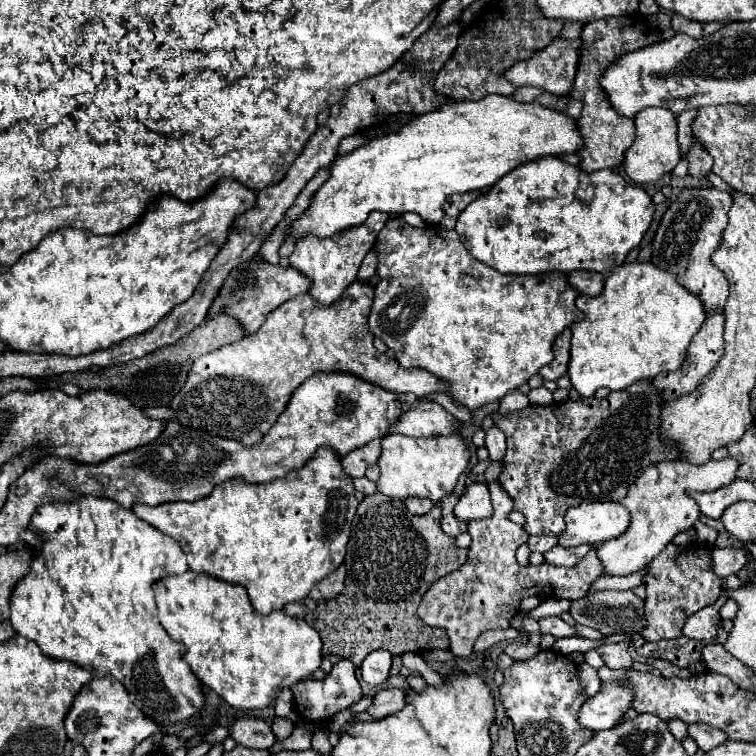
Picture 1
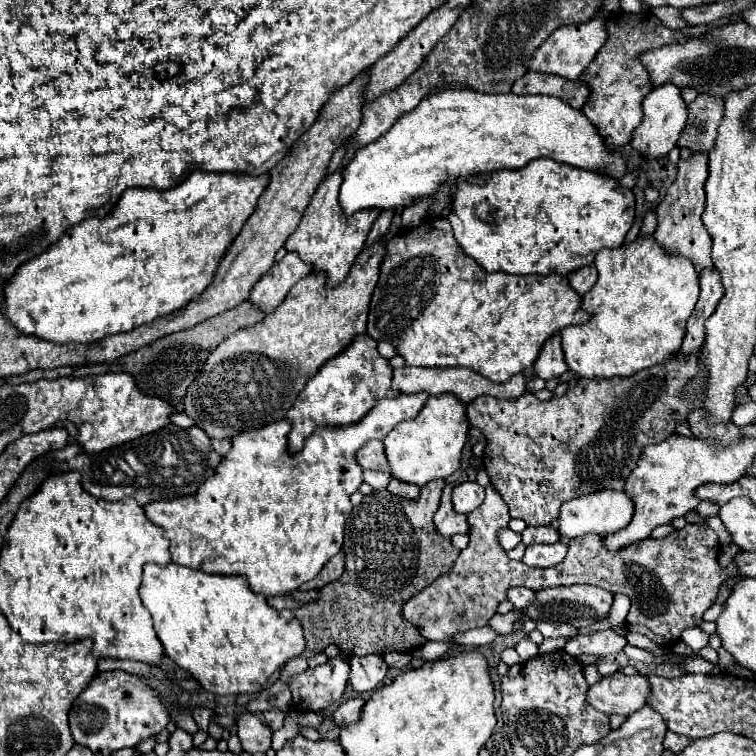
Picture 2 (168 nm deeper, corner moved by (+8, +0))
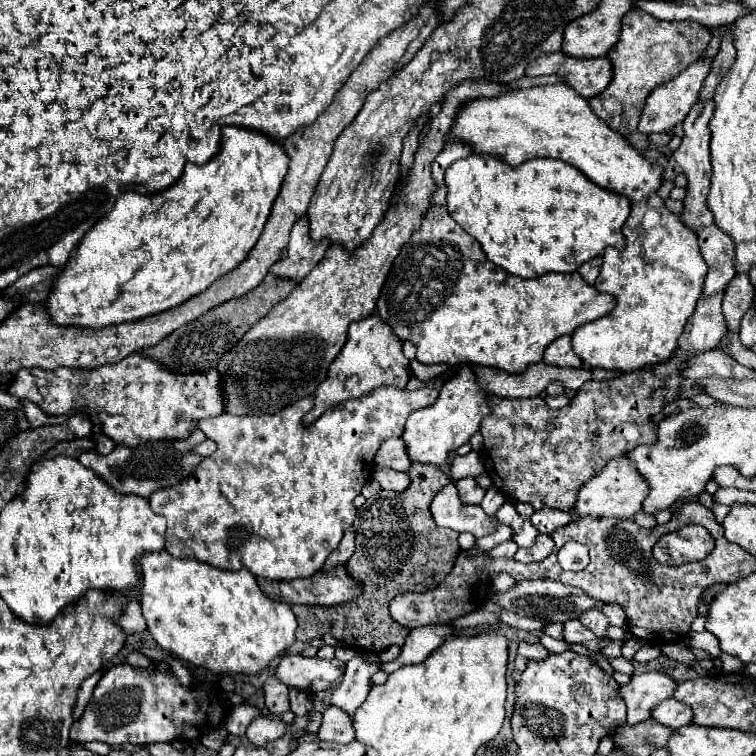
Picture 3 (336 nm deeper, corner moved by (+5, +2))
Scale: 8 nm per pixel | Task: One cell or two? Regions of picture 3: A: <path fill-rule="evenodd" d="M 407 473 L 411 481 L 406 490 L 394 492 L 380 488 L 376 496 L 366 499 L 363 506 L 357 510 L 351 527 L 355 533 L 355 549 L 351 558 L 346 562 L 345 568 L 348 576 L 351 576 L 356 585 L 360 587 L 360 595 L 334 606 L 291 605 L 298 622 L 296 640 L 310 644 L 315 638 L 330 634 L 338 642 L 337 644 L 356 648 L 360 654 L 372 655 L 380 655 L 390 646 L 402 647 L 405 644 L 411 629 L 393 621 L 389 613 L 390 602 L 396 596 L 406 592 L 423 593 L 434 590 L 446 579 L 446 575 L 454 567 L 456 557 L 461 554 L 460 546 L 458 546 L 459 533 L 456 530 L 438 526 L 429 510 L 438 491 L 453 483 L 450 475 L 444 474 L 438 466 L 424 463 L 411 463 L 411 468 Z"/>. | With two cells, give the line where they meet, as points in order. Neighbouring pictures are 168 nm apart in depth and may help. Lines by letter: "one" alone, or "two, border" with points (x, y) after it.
A: one

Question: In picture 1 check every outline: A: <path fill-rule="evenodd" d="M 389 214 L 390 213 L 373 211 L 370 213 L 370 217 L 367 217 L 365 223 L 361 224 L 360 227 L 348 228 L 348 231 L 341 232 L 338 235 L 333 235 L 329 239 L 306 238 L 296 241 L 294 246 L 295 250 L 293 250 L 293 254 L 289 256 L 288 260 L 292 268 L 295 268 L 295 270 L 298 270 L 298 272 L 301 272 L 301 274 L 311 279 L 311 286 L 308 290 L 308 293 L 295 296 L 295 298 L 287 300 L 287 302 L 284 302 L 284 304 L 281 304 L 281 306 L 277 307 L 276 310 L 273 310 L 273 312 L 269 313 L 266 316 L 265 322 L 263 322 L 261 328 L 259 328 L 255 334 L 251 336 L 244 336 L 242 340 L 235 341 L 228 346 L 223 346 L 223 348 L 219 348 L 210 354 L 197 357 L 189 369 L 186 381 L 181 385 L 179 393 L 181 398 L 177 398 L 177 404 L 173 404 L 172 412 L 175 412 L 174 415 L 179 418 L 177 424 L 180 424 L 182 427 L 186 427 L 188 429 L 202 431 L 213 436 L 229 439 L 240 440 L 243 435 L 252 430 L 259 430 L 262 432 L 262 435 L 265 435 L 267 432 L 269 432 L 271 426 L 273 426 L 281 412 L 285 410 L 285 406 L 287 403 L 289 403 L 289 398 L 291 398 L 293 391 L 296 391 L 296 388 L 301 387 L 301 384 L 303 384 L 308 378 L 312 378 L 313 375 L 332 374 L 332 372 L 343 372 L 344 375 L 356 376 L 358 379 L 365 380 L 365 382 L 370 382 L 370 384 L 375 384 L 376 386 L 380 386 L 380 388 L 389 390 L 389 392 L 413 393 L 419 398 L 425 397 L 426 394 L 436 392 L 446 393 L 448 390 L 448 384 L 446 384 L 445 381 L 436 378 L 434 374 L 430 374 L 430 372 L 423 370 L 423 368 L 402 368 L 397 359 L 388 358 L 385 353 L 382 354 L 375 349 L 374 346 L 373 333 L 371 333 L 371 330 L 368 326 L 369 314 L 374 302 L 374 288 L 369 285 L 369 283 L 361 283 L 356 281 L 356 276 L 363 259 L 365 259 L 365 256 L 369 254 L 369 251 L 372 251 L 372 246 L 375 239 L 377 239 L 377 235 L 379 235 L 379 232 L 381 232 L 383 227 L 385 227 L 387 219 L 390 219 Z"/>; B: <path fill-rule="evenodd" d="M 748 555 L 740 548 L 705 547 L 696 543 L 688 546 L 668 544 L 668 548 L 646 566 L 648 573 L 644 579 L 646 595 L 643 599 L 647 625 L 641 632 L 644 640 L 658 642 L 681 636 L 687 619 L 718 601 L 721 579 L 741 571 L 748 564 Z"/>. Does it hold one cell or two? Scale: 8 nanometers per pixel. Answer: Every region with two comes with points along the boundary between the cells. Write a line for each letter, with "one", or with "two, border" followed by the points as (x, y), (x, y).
A: two, border (356, 281), (330, 305), (323, 305), (308, 292)
B: two, border (712, 547), (709, 551), (709, 568), (722, 578)

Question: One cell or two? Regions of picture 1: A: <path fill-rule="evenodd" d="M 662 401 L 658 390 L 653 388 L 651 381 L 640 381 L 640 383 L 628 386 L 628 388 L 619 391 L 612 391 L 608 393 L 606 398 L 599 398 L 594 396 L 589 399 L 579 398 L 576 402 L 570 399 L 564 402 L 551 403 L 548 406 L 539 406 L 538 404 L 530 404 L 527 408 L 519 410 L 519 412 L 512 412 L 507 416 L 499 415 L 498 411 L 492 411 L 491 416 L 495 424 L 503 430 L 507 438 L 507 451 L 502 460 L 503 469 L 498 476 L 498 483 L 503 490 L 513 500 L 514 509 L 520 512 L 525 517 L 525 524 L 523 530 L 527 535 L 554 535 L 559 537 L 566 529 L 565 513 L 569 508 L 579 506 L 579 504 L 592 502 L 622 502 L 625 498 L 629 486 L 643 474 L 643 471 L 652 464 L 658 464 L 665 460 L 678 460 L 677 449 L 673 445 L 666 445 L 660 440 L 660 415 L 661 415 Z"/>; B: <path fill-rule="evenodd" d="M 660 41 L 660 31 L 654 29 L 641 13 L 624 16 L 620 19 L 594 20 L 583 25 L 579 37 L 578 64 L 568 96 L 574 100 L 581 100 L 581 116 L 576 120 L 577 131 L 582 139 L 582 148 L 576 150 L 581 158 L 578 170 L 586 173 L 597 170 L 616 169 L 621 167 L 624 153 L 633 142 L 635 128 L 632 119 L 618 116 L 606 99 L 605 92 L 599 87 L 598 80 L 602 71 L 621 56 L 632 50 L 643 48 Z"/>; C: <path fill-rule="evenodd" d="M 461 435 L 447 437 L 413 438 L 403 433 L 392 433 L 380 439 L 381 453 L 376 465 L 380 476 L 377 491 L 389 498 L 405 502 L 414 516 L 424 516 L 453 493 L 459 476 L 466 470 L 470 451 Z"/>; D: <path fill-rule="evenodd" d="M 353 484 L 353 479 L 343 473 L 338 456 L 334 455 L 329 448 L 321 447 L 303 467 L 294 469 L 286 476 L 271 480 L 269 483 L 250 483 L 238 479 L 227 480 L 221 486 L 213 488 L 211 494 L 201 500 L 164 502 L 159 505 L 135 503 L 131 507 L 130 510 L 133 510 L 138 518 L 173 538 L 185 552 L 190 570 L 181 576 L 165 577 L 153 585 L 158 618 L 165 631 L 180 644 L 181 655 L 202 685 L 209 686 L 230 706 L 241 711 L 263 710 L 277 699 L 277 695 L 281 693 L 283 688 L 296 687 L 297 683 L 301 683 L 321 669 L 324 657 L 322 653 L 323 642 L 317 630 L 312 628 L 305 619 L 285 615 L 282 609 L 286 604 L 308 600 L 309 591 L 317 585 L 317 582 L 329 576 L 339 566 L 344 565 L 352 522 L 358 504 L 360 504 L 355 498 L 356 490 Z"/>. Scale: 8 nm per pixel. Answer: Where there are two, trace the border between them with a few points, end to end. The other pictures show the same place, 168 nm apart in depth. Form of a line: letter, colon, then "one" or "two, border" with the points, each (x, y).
A: one
B: one
C: two, border (404, 501), (407, 498), (428, 498), (434, 503)
D: two, border (190, 569), (240, 585), (246, 592), (252, 609), (261, 615), (273, 610), (281, 610)

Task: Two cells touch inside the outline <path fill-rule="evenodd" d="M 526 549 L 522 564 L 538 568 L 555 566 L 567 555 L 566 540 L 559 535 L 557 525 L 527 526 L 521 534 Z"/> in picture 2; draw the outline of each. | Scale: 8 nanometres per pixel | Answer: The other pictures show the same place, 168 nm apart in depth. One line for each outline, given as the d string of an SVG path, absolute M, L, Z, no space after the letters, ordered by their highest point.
M557 525L546 526L527 526L521 534L522 543L525 546L532 544L556 544L559 540L563 540L559 535Z
M559 540L556 544L532 544L526 547L522 564L538 568L550 568L555 566L567 555L566 540Z

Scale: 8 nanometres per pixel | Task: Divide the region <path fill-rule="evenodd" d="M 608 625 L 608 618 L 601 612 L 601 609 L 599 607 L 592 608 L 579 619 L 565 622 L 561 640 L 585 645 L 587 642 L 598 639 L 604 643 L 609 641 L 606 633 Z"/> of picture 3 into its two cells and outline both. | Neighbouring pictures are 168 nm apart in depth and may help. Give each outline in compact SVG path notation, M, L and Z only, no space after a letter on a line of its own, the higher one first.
M599 607L588 610L588 612L585 612L579 619L585 628L588 628L588 630L591 630L593 634L596 635L596 638L600 642L604 643L609 641L608 634L606 633L609 621Z
M580 619L569 620L563 625L562 639L567 643L578 643L585 645L587 642L597 640L591 630L585 628Z

